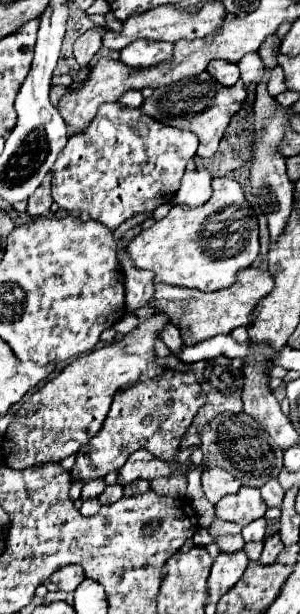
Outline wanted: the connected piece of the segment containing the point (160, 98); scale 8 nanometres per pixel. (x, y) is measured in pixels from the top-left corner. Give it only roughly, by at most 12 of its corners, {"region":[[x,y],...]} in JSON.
{"region":[[209,72],[157,88],[141,110],[215,154],[245,100]]}

